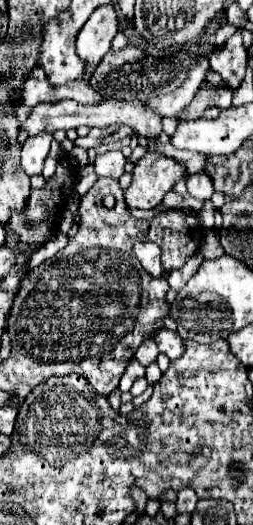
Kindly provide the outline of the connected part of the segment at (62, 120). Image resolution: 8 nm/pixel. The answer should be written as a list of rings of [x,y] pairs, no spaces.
[[[105,98],[99,100],[97,104],[81,104],[75,100],[59,100],[59,102],[49,102],[49,104],[39,104],[33,108],[31,116],[27,118],[27,122],[21,124],[23,130],[29,132],[29,136],[39,134],[39,132],[49,132],[53,134],[55,130],[71,130],[71,128],[79,128],[79,126],[111,126],[111,124],[125,124],[129,128],[133,128],[133,132],[137,136],[143,138],[159,138],[159,134],[163,132],[161,126],[161,114],[155,110],[147,110],[145,102],[141,100],[113,100],[113,98]]]

